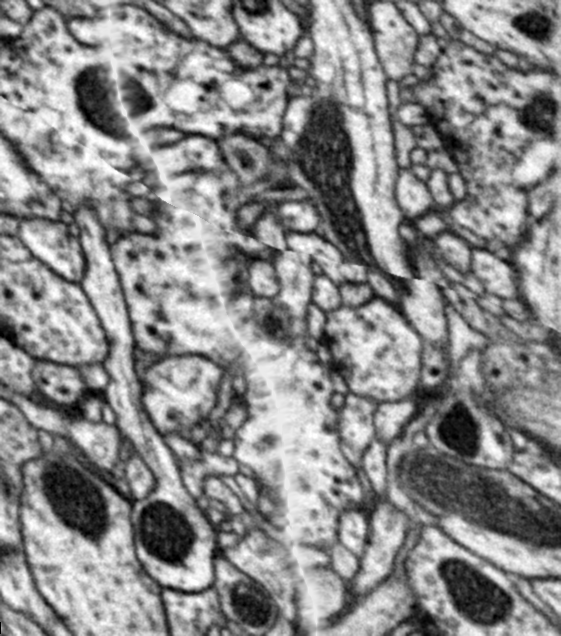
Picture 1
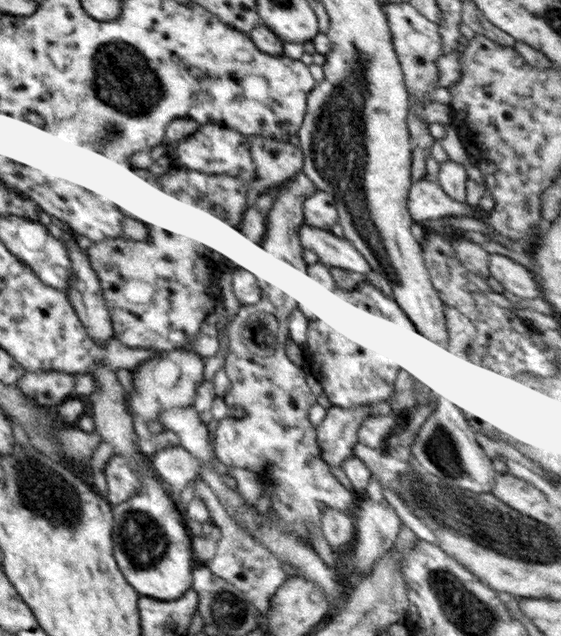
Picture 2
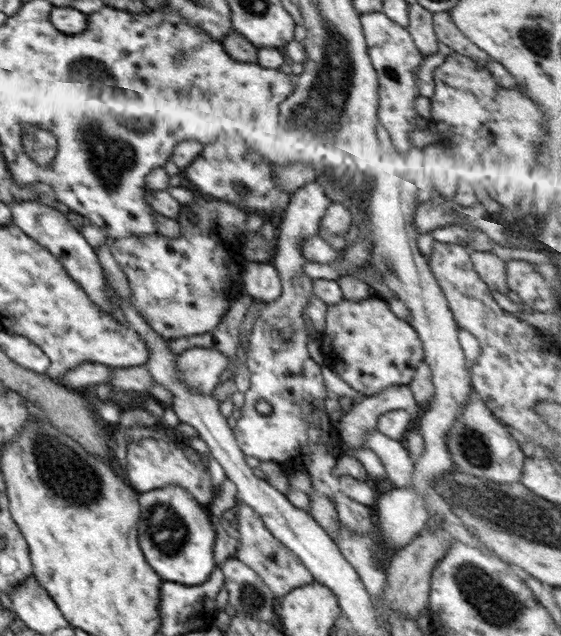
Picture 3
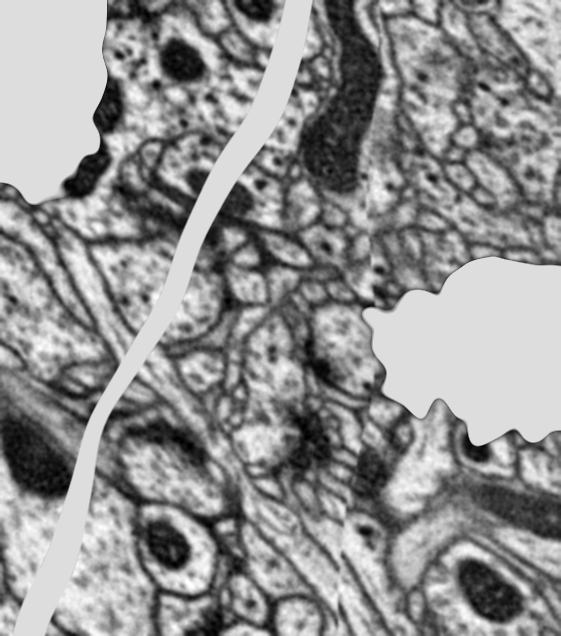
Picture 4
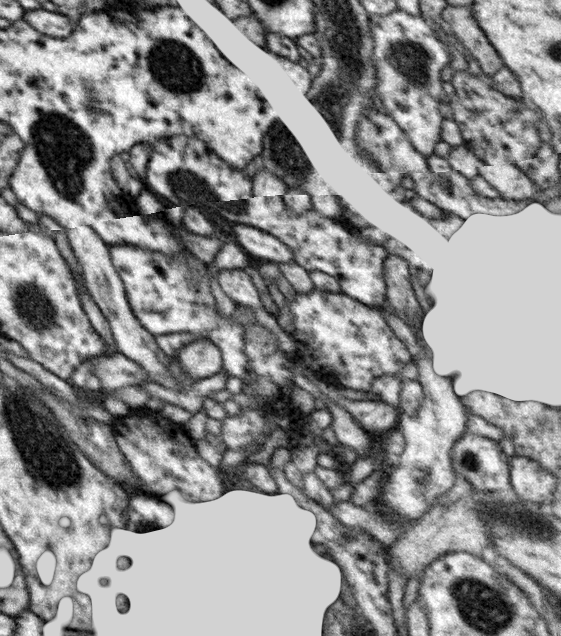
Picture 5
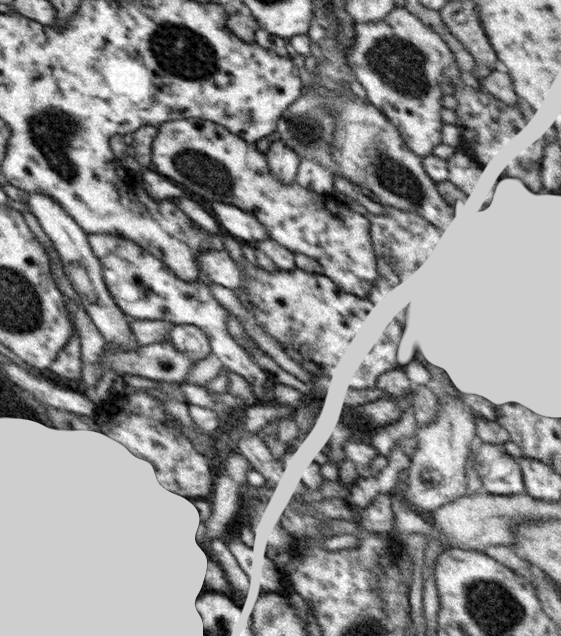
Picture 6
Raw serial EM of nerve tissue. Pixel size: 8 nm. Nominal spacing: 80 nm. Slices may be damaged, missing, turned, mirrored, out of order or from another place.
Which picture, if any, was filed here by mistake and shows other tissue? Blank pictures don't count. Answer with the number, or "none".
none

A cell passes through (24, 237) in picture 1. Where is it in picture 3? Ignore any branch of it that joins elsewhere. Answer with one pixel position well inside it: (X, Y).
(43, 224)

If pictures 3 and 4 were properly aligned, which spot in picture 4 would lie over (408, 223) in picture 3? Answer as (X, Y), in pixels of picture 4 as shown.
(403, 214)

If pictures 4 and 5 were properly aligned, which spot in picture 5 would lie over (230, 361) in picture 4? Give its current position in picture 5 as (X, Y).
(221, 355)

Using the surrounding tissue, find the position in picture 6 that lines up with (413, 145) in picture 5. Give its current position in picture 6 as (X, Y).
(406, 148)

